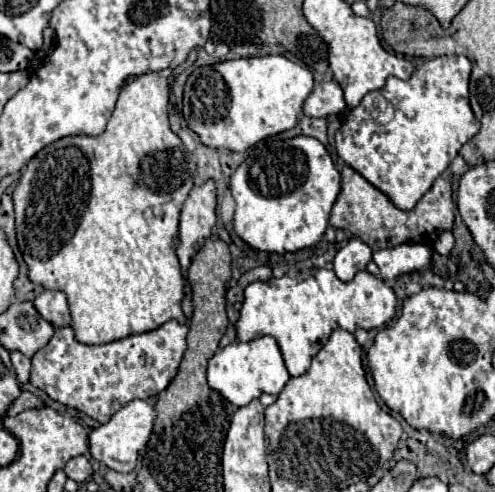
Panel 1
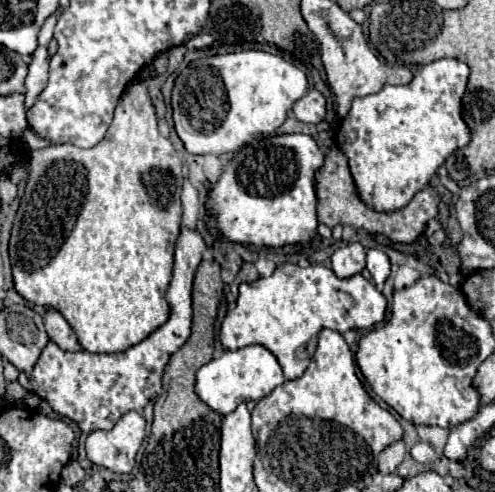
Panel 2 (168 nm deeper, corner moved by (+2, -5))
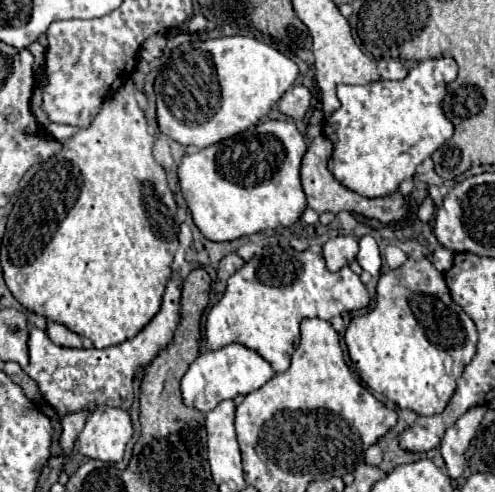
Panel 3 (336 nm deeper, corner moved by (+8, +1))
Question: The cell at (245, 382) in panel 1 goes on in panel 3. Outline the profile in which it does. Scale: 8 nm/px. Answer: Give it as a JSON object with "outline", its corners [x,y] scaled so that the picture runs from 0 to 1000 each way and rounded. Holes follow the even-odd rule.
{"outline":[[[461,699],[444,711],[404,720],[380,748],[380,756],[368,768],[368,817],[376,825],[392,825],[404,837],[424,837],[440,817],[497,805],[521,789],[529,789],[545,768],[554,764],[554,752],[545,740],[517,720],[513,711],[489,703],[489,699]]]}

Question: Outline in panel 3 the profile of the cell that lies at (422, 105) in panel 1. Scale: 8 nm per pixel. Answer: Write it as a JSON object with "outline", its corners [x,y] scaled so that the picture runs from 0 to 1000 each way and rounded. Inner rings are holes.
{"outline":[[[877,118],[848,126],[824,146],[816,163],[804,167],[768,163],[735,175],[683,175],[687,220],[671,228],[655,252],[655,272],[675,293],[671,317],[663,325],[663,341],[675,362],[711,390],[739,402],[792,394],[804,386],[808,370],[836,362],[844,333],[885,305],[917,268],[917,256],[893,228],[893,199],[901,191],[901,171],[921,159],[921,146],[925,134],[913,118]]]}

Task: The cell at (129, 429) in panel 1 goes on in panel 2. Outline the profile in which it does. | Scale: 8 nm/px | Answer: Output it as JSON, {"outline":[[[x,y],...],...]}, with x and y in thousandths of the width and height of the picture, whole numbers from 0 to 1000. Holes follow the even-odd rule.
{"outline":[[[271,833],[255,837],[226,874],[182,878],[182,886],[174,890],[178,935],[234,963],[263,963],[291,886],[295,886],[291,846]]]}

